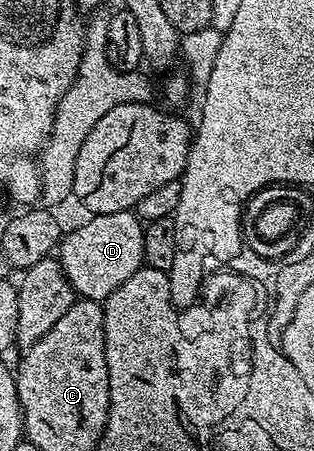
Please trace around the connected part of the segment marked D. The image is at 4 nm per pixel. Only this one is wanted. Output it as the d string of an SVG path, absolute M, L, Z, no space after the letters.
M132 211L115 214L96 214L88 217L86 224L74 232L66 231L59 245L59 259L74 293L83 300L104 302L111 293L119 290L131 274L138 272L145 264L143 254L142 221Z

